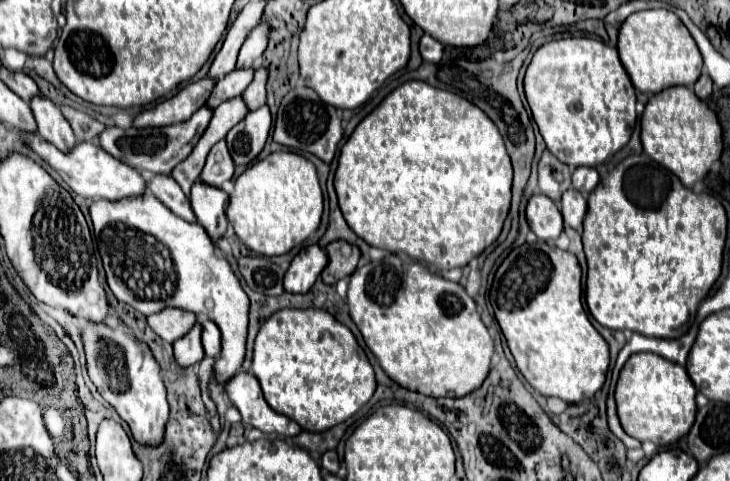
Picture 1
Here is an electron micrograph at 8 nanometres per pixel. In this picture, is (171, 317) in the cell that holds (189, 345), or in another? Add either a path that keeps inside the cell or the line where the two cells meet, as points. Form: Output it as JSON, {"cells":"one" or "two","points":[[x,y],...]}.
{"cells":"two","points":[[173,343],[176,340],[179,340],[181,337],[187,336],[188,332],[192,330],[192,328],[198,322]]}

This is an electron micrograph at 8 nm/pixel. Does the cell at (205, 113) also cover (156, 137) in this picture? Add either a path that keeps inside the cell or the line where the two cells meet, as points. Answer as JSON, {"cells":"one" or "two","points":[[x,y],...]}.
{"cells":"one","points":[[186,126],[157,136]]}

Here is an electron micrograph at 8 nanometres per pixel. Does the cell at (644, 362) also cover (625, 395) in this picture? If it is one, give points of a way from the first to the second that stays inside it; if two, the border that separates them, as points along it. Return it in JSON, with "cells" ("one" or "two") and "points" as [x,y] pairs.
{"cells":"one","points":[[637,379]]}

